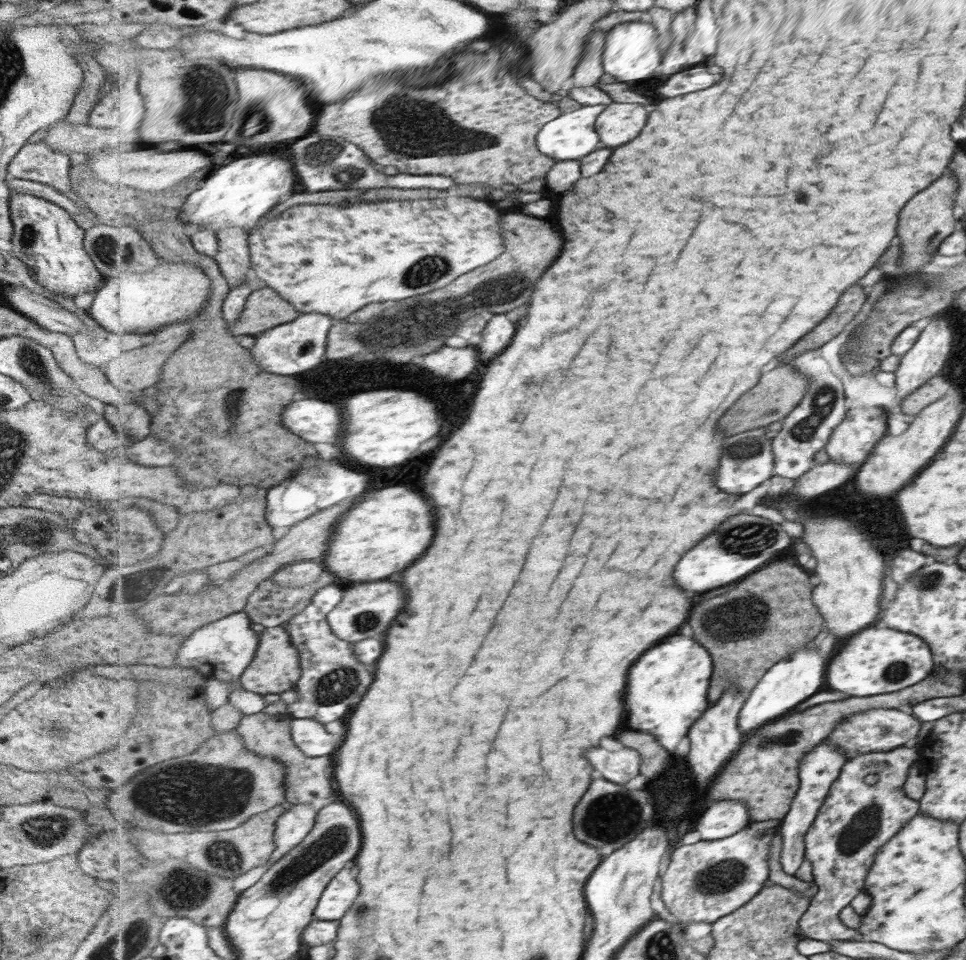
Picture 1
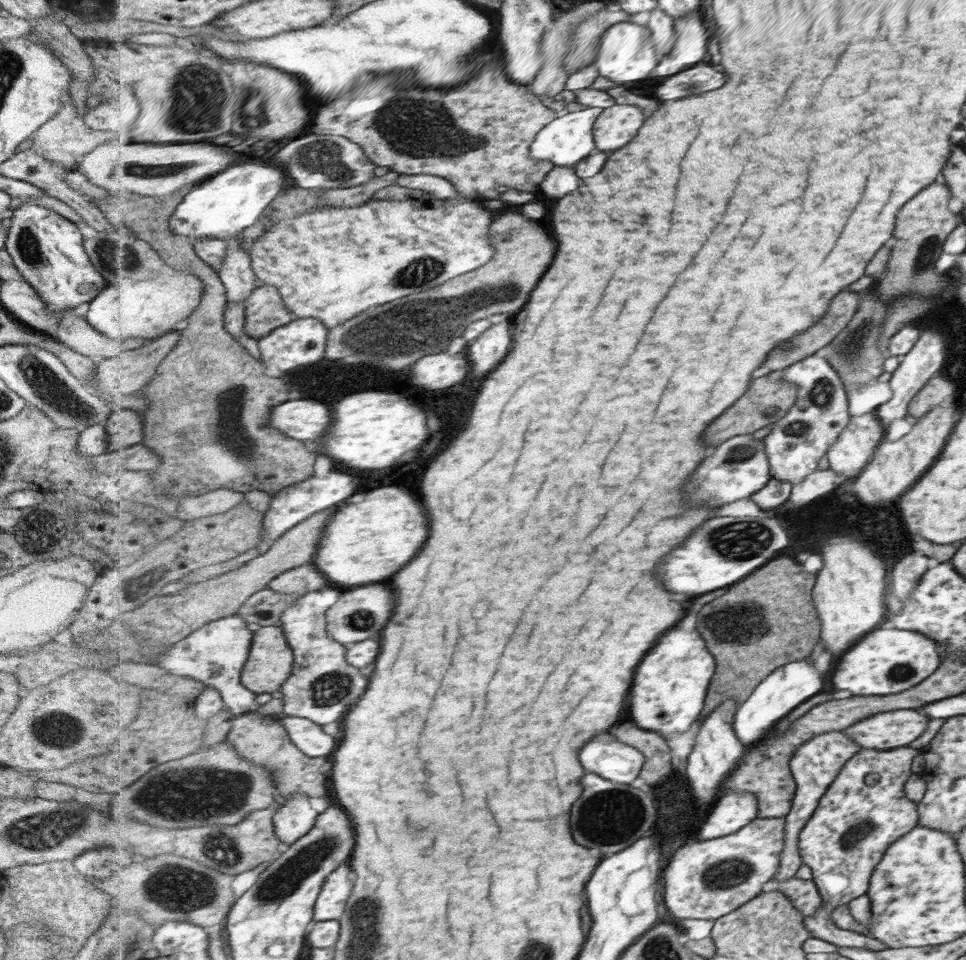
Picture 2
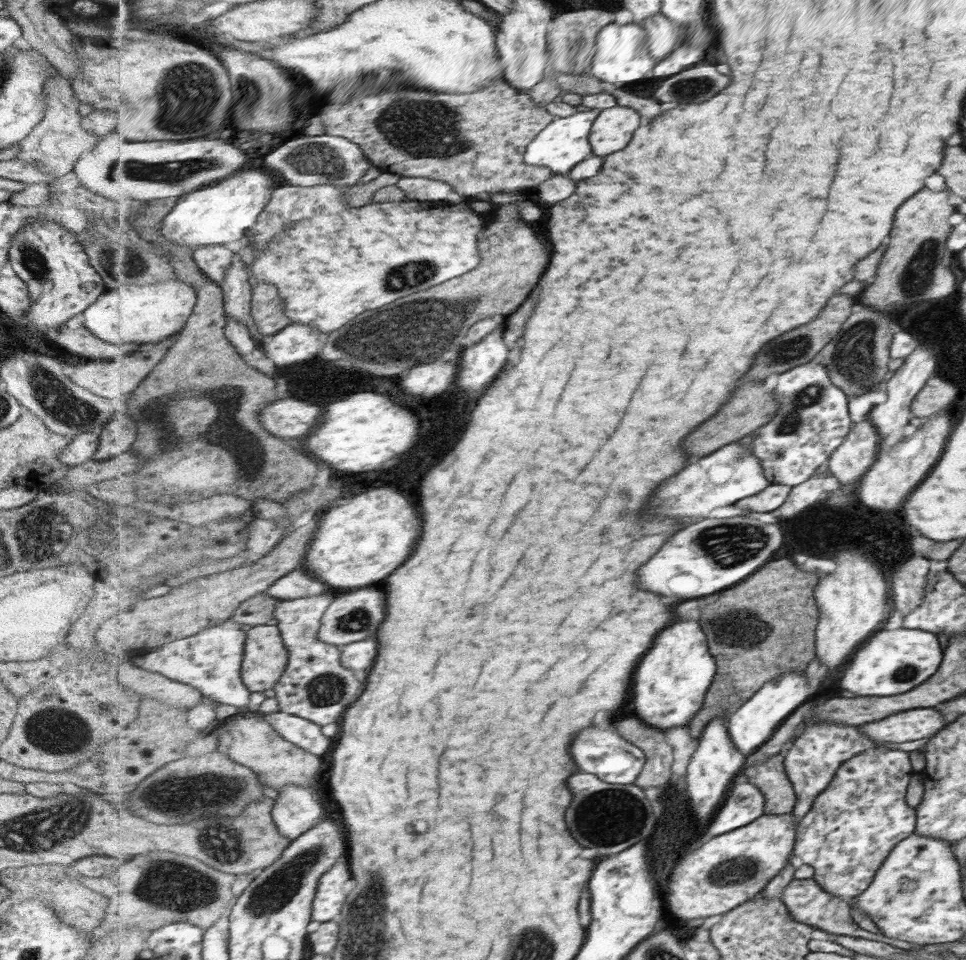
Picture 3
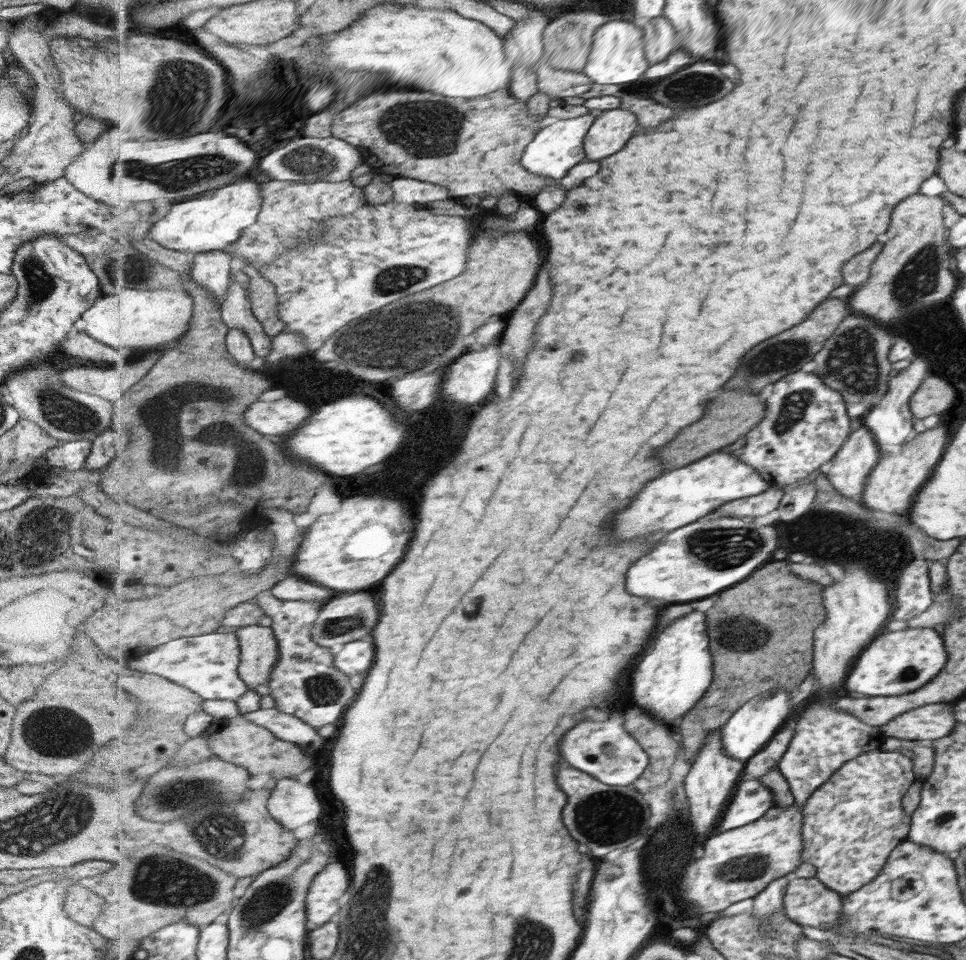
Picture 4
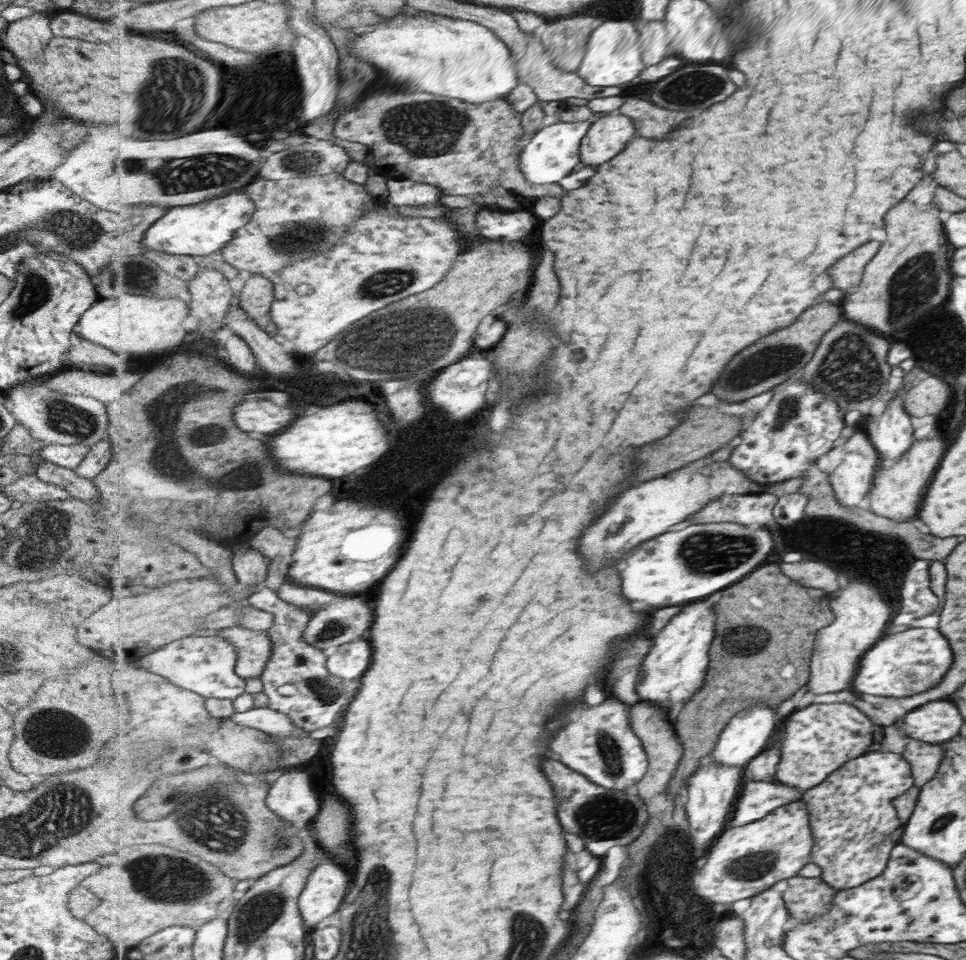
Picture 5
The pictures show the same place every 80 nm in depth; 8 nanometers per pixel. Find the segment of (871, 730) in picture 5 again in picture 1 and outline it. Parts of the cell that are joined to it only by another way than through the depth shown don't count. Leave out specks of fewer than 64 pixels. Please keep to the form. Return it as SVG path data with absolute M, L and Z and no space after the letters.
M824 739L803 757L802 763L799 763L797 794L790 804L790 810L786 812L786 816L781 821L779 832L782 840L779 862L785 874L792 875L801 866L804 859L803 835L813 823L813 819L815 819L831 783L838 777L843 763L846 762L847 753L843 749L839 749L839 746L830 744L829 740Z

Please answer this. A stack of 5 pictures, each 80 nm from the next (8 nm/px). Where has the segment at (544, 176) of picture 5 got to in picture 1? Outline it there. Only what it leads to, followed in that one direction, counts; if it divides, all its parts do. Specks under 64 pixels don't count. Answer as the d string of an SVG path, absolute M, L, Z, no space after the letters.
M607 105L582 106L573 112L562 113L559 118L546 124L538 135L538 149L557 161L581 160L585 156L601 148L602 140L598 133L599 115L606 110Z

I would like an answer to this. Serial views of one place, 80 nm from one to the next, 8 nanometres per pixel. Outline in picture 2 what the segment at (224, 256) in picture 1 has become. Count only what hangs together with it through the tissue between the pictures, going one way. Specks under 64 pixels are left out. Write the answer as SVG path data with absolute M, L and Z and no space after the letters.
M233 241L228 242L229 249L219 272L223 284L227 287L229 303L243 303L251 296L256 289L255 280L258 277L252 268L252 258L247 254L241 244Z

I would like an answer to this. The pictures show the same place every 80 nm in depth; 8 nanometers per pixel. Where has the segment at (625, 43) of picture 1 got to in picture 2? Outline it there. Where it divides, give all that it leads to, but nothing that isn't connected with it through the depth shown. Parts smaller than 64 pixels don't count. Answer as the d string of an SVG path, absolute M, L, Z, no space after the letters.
M629 21L614 24L603 33L595 60L601 76L615 81L618 85L650 78L651 72L658 67L660 62L661 57L656 51L652 30L647 24L637 25Z

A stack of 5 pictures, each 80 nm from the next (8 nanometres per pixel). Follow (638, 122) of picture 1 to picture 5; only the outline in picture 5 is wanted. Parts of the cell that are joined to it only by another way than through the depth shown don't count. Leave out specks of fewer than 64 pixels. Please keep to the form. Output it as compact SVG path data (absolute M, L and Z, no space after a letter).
M608 114L597 118L583 139L580 150L582 162L599 166L615 158L637 134L634 118L619 114Z

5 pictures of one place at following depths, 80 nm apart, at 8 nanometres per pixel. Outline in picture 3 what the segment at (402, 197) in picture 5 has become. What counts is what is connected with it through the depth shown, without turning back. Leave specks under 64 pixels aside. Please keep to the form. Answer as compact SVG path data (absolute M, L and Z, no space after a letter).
M401 177L395 186L405 193L404 198L419 202L427 202L427 200L465 202L465 198L467 198L462 194L457 194L453 190L453 186L449 186L441 180L431 180L431 178Z

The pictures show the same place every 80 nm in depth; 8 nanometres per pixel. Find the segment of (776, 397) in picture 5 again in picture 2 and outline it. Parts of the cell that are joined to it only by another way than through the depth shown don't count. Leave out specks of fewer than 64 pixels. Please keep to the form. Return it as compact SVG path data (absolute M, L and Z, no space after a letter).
M811 355L790 364L783 369L781 379L798 388L796 399L763 441L766 442L773 478L794 486L816 469L817 460L835 442L850 416L844 386L825 358Z

